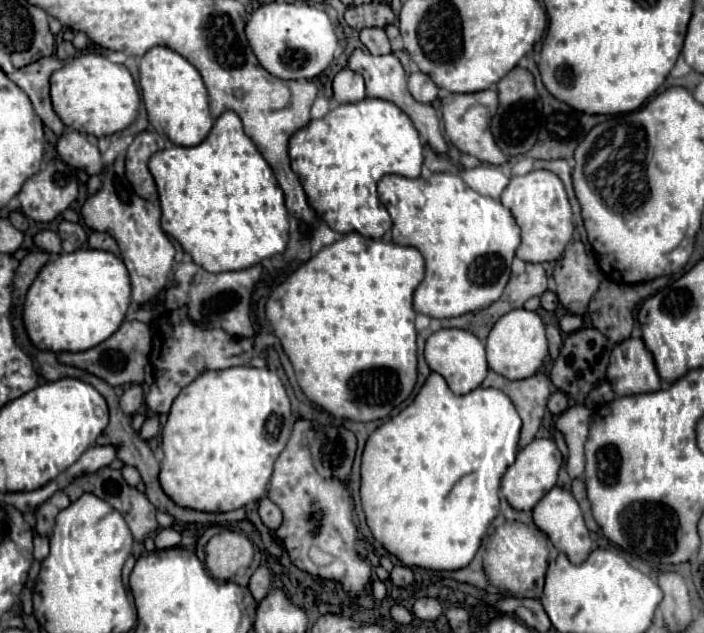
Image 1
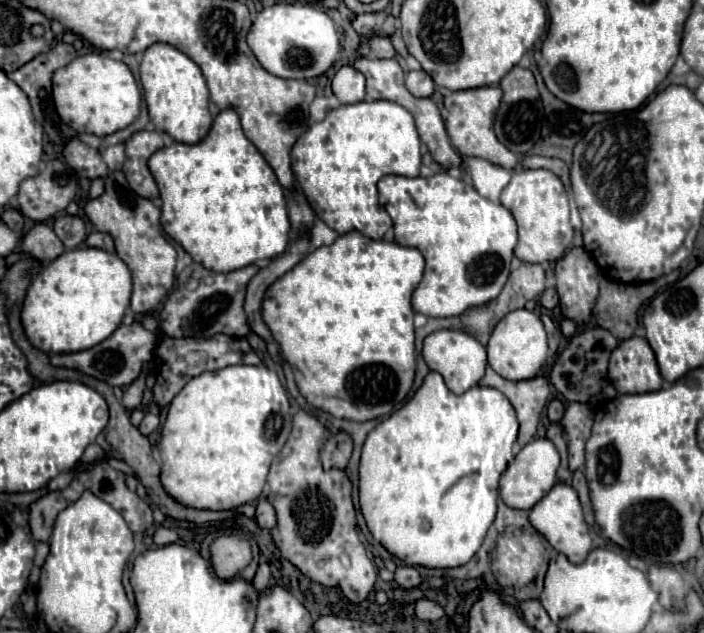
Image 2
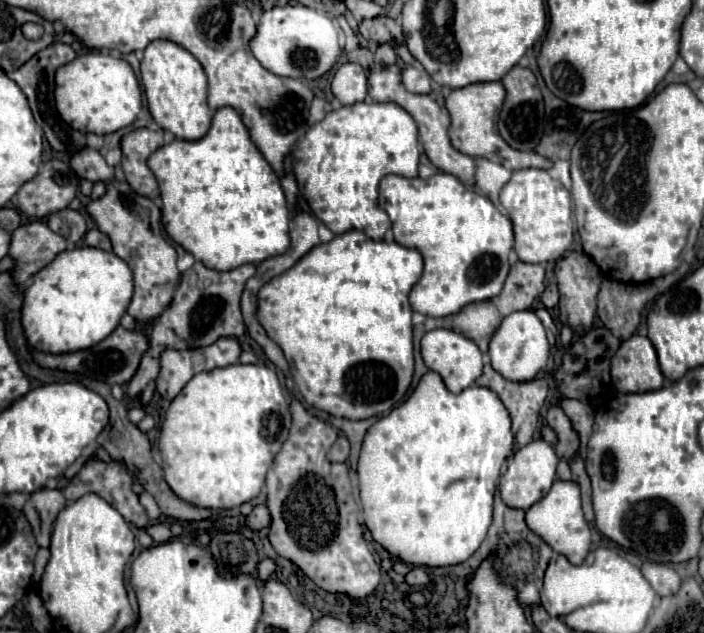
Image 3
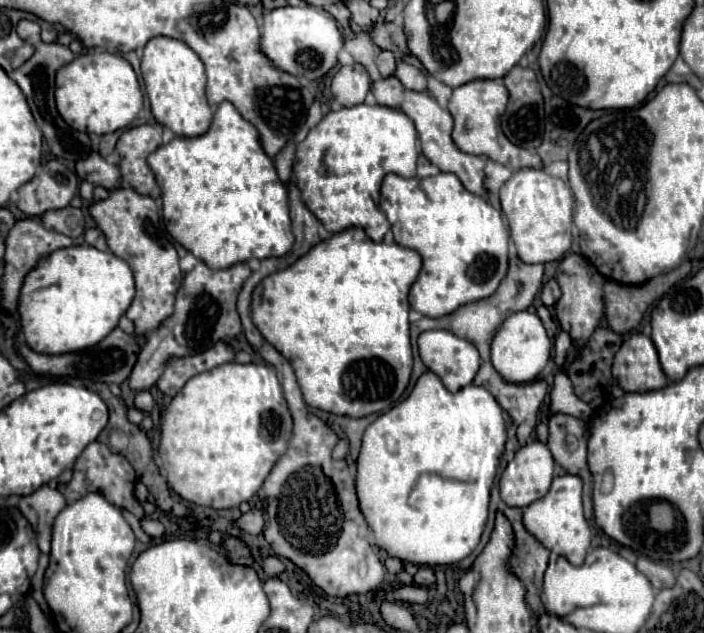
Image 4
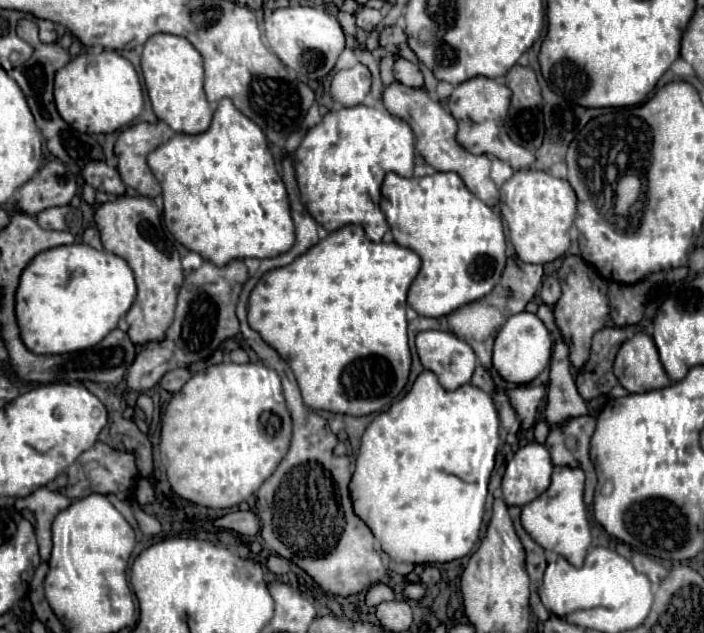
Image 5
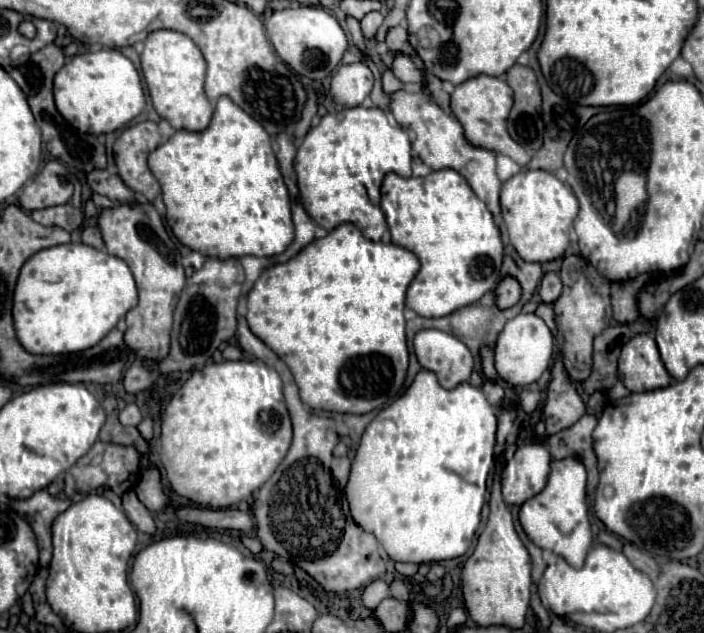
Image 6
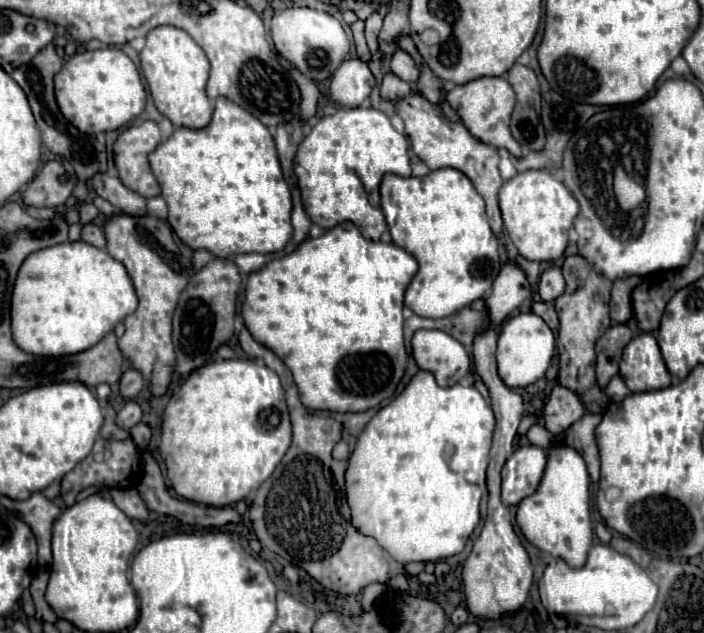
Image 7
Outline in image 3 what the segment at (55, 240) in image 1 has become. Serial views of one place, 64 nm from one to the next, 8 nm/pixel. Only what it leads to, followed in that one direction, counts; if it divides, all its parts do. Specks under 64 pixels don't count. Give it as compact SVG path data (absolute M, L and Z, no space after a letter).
M40 220L14 230L10 256L16 260L14 280L18 288L24 290L24 286L30 286L32 276L64 252L66 246L66 240Z

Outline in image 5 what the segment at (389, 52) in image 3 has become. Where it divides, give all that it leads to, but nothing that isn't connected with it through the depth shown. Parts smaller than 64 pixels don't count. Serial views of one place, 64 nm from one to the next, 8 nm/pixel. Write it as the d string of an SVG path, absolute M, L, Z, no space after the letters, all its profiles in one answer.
M384 56L380 60L380 74L382 74L382 82L390 84L394 82L394 56Z

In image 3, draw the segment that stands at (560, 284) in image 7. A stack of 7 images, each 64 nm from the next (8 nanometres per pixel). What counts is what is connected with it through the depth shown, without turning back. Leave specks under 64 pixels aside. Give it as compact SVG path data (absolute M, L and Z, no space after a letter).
M552 282L552 284L548 284L546 286L546 290L544 290L544 294L542 294L542 304L550 310L550 308L554 308L556 304L558 304L558 288L556 288L556 284Z

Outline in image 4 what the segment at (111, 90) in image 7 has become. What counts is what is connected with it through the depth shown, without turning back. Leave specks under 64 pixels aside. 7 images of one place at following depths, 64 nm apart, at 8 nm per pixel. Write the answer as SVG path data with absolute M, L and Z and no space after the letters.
M80 54L70 64L58 70L56 74L56 106L60 116L68 126L72 126L78 132L92 132L92 134L108 134L116 132L120 128L126 128L136 114L142 108L142 90L138 84L138 78L130 66L128 60L116 54Z

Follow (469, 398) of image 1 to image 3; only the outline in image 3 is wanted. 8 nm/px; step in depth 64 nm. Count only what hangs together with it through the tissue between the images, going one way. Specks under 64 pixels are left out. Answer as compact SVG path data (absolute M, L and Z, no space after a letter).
M426 372L416 386L414 394L398 408L394 408L386 418L380 418L364 436L360 460L358 460L358 480L360 480L360 502L364 510L364 522L372 534L372 538L382 544L390 554L398 556L402 562L412 564L412 566L454 566L460 562L466 562L482 544L486 538L486 532L492 524L492 512L494 512L494 492L496 492L496 482L500 476L492 476L492 472L502 472L502 466L492 466L492 458L508 458L512 454L512 444L514 444L514 432L512 432L512 418L508 416L508 410L504 404L500 404L500 396L492 392L490 388L482 386L470 386L462 390L460 394L448 392L444 386L440 374L436 372Z

